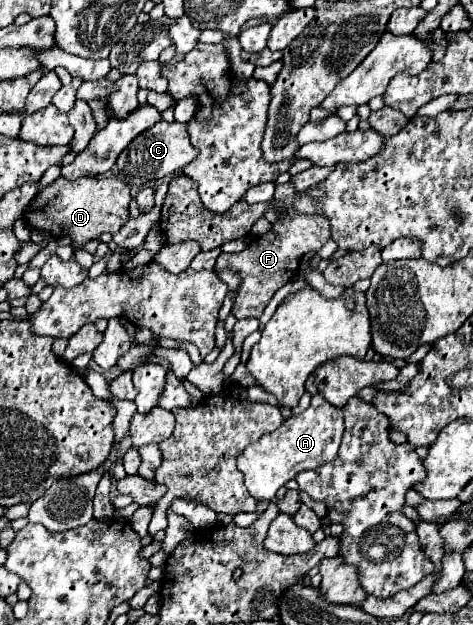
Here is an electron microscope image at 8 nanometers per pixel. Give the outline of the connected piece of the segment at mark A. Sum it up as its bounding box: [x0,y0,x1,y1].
[238,394,344,502]

